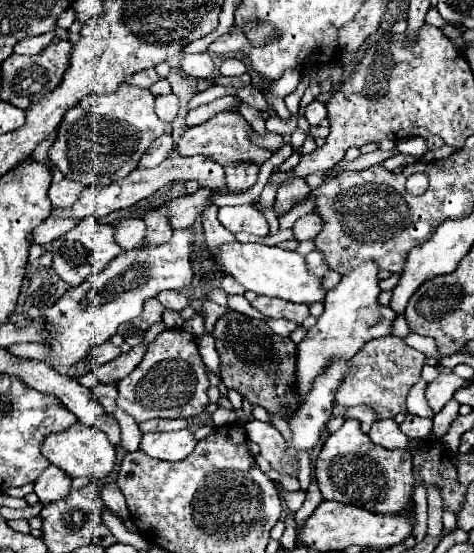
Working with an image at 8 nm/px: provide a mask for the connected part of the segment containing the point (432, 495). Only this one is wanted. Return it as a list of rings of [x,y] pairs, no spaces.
[[[428,485],[428,535],[440,537],[442,533],[442,497],[436,485]]]

